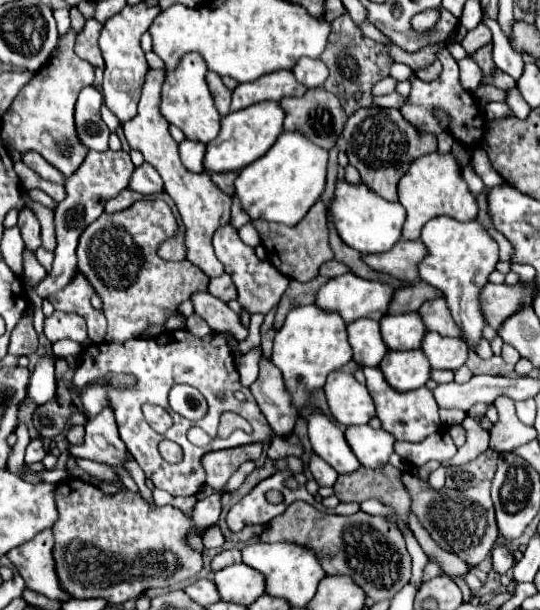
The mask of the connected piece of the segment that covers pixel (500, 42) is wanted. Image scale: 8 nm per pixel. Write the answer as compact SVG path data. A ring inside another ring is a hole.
M484 16L482 20L484 20L484 22L488 24L488 28L492 30L494 62L496 62L496 66L498 66L502 72L506 72L506 74L510 74L512 78L518 80L520 74L522 74L522 70L524 70L522 54L512 48L512 44L510 44L508 38L502 34L502 30L500 30L500 26L498 26L496 20L490 20L490 18L486 18L486 16Z

